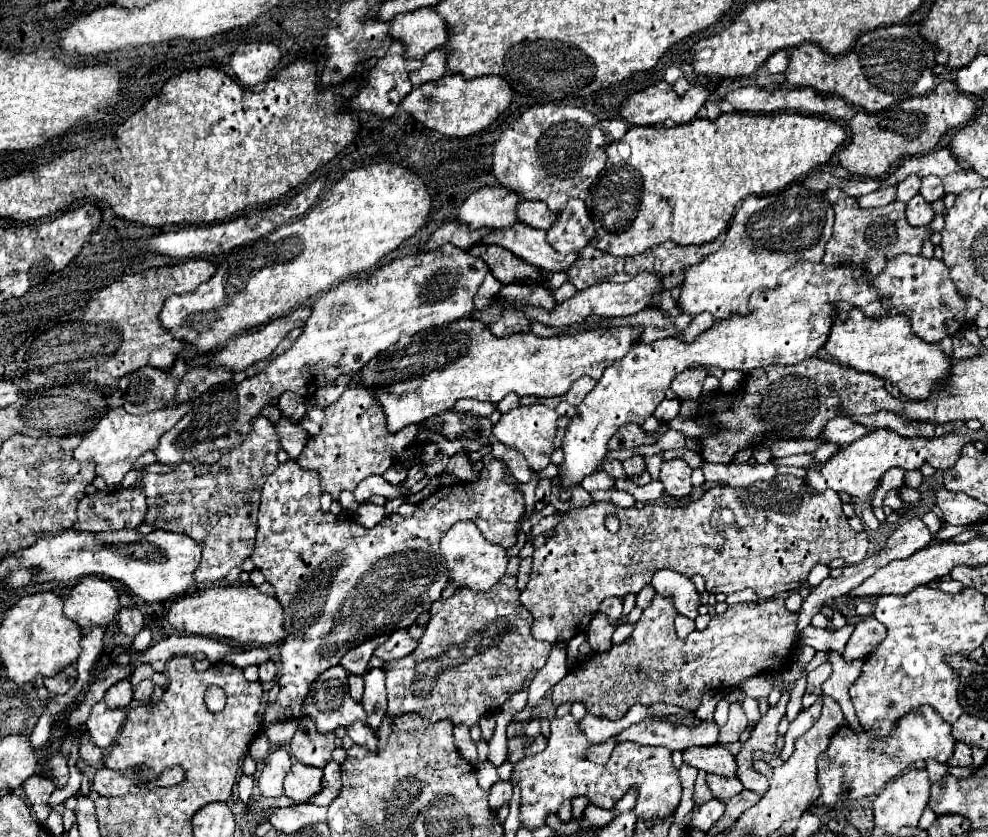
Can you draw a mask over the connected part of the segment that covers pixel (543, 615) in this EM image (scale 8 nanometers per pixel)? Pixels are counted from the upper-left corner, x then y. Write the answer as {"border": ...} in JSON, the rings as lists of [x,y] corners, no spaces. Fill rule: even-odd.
{"border":[[[779,474],[779,476],[775,476],[773,480],[755,482],[755,484],[747,486],[747,488],[713,486],[713,488],[709,488],[699,500],[695,500],[695,502],[683,506],[683,508],[665,508],[665,506],[651,506],[651,504],[645,504],[645,508],[635,510],[635,508],[619,508],[619,506],[615,506],[615,504],[611,504],[611,502],[595,502],[595,504],[591,504],[591,506],[585,506],[585,508],[577,508],[577,510],[567,512],[567,516],[557,524],[555,536],[551,536],[551,538],[549,538],[541,548],[537,548],[535,554],[533,554],[533,564],[547,564],[547,572],[545,572],[545,568],[533,568],[533,572],[531,572],[531,578],[537,578],[537,580],[541,580],[541,582],[547,580],[547,608],[545,608],[545,594],[543,594],[543,598],[539,598],[539,594],[533,596],[533,598],[535,598],[535,638],[537,638],[537,640],[549,640],[551,644],[571,640],[573,636],[581,634],[581,632],[587,628],[587,624],[589,624],[591,618],[595,616],[599,604],[601,604],[607,596],[625,596],[627,592],[637,594],[645,584],[651,582],[653,572],[659,570],[659,568],[669,568],[669,570],[681,572],[681,574],[685,574],[685,576],[701,574],[701,576],[705,578],[705,588],[707,588],[707,592],[733,594],[733,592],[741,592],[741,590],[745,590],[745,588],[753,588],[753,590],[757,592],[757,596],[759,596],[761,600],[765,600],[765,598],[771,598],[773,594],[777,594],[777,592],[781,592],[781,590],[789,590],[789,588],[797,586],[799,582],[803,582],[815,564],[829,564],[829,562],[835,560],[835,558],[845,558],[847,564],[859,564],[863,558],[867,558],[869,536],[867,536],[867,532],[855,532],[855,530],[849,526],[847,516],[843,514],[843,508],[841,508],[841,498],[839,498],[839,494],[837,494],[837,492],[823,492],[823,494],[815,496],[815,492],[809,492],[809,490],[803,490],[803,488],[797,490],[797,488],[795,488],[797,482],[803,486],[803,480],[801,480],[801,478],[795,478],[795,476],[791,476],[791,474]],[[721,506],[731,508],[737,522],[735,522],[735,526],[729,526],[729,528],[725,528],[721,534],[717,534],[717,532],[711,528],[709,520],[711,520],[713,510],[717,510],[717,508],[721,508]],[[609,514],[613,514],[613,516],[617,516],[617,518],[621,520],[621,528],[619,528],[617,532],[609,532],[609,530],[605,528],[605,518],[607,518]]]}

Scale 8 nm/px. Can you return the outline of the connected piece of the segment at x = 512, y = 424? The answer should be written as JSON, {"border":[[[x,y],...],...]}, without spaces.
{"border":[[[533,404],[533,406],[517,406],[505,414],[501,414],[501,420],[493,426],[495,438],[505,444],[507,448],[517,448],[531,470],[543,470],[551,464],[551,454],[555,450],[553,440],[557,432],[557,418],[559,414],[545,404]]]}

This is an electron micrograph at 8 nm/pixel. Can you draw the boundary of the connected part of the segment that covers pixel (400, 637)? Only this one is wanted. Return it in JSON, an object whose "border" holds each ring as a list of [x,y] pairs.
{"border":[[[399,630],[399,632],[391,632],[389,640],[375,650],[375,656],[381,660],[399,660],[411,654],[413,648],[417,648],[417,640],[411,640],[407,636],[407,630]]]}

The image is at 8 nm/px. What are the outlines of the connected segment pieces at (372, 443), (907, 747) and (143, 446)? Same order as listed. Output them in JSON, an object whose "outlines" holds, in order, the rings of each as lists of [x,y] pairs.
{"outlines":[[[[365,386],[347,388],[337,402],[325,408],[325,420],[321,424],[321,432],[317,436],[311,436],[303,454],[297,458],[299,466],[305,470],[317,470],[321,476],[321,488],[323,492],[329,492],[333,498],[339,498],[341,490],[353,490],[361,480],[373,474],[383,474],[397,454],[405,450],[425,427],[434,428],[434,424],[443,424],[441,434],[449,440],[463,436],[463,438],[477,438],[473,428],[463,428],[459,420],[464,413],[457,413],[454,409],[446,410],[438,416],[426,420],[420,424],[406,426],[395,434],[387,432],[387,426],[383,424],[383,412],[375,400],[371,400],[371,390]]],[[[919,706],[901,716],[889,736],[877,736],[873,730],[865,728],[861,732],[855,732],[853,728],[843,726],[831,738],[831,744],[817,760],[817,782],[821,788],[821,796],[817,798],[815,806],[829,810],[847,808],[847,804],[883,790],[887,782],[897,778],[917,760],[933,758],[937,762],[947,762],[951,758],[953,746],[955,738],[951,736],[951,724],[927,706]]],[[[191,400],[183,404],[175,404],[173,408],[163,408],[155,410],[143,416],[127,414],[123,408],[107,410],[105,414],[99,416],[97,426],[83,438],[83,442],[75,448],[75,458],[77,460],[93,460],[97,466],[97,474],[105,478],[105,482],[111,484],[121,484],[123,476],[131,470],[133,462],[147,450],[155,450],[159,446],[159,438],[171,430],[179,418],[183,418],[191,410]]]]}

